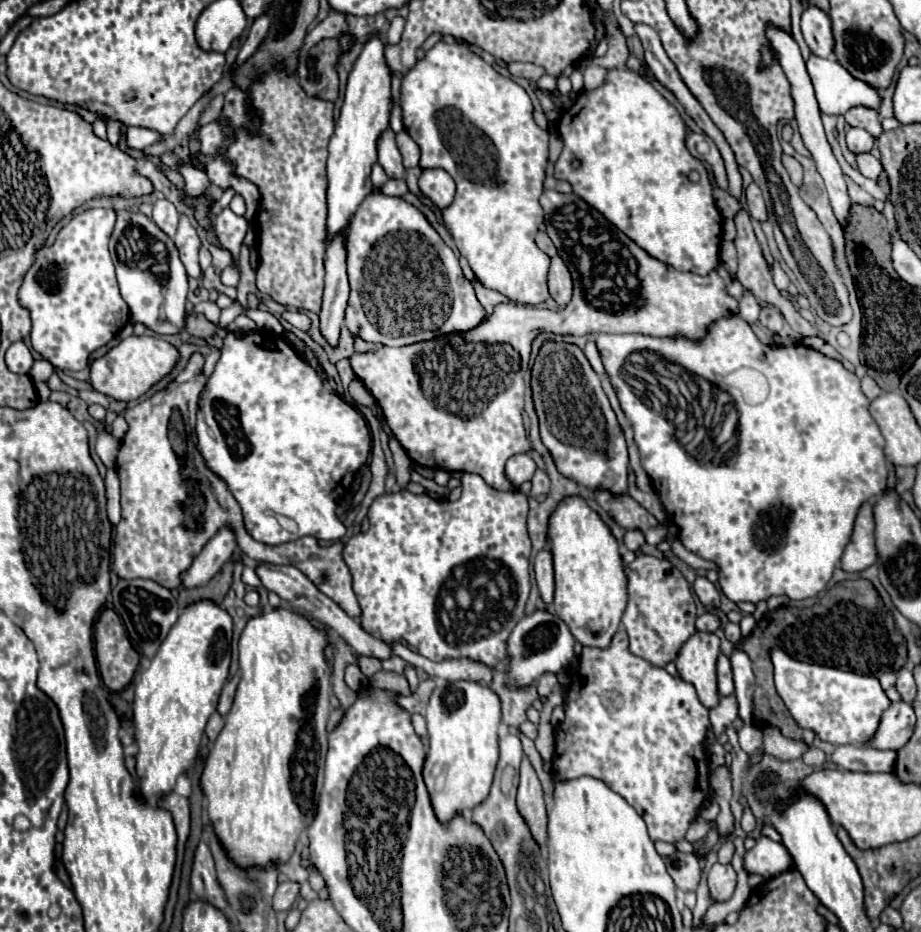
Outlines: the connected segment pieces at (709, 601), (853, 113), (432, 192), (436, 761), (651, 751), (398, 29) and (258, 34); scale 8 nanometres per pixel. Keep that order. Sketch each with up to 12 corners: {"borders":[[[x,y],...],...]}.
{"borders":[[[706,577],[692,583],[700,601],[710,607],[720,607],[720,591]],[[854,107],[844,115],[848,125],[882,133],[878,109]],[[424,169],[422,193],[440,209],[454,199],[454,179],[444,169]],[[438,685],[424,781],[436,817],[488,797],[500,697]],[[584,647],[552,783],[590,775],[652,841],[710,797],[708,709],[628,649]],[[393,19],[386,33],[388,44],[399,43],[405,19]],[[270,13],[254,21],[236,65],[244,65],[268,31]]]}

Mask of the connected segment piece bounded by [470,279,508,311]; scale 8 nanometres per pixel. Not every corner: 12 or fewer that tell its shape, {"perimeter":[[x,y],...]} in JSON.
{"perimeter":[[472,279],[478,301],[484,309],[508,301],[502,293],[486,289],[478,279]]}

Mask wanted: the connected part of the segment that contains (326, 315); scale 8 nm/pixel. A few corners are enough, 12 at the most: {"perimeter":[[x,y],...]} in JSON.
{"perimeter":[[346,237],[326,251],[320,329],[338,343],[348,303]]}

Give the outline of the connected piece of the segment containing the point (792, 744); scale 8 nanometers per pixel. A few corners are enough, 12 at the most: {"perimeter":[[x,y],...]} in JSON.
{"perimeter":[[766,725],[764,751],[782,759],[800,759],[810,747]]}

